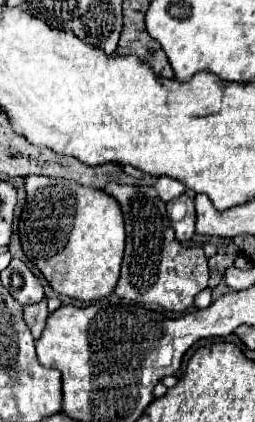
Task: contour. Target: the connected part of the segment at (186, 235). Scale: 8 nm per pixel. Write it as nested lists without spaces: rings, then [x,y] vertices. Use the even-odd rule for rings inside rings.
[[[180,195],[180,201],[186,205],[186,217],[178,223],[172,223],[174,231],[176,231],[176,239],[178,241],[190,241],[194,237],[194,223],[196,223],[196,211],[194,211],[194,201],[186,195]]]

